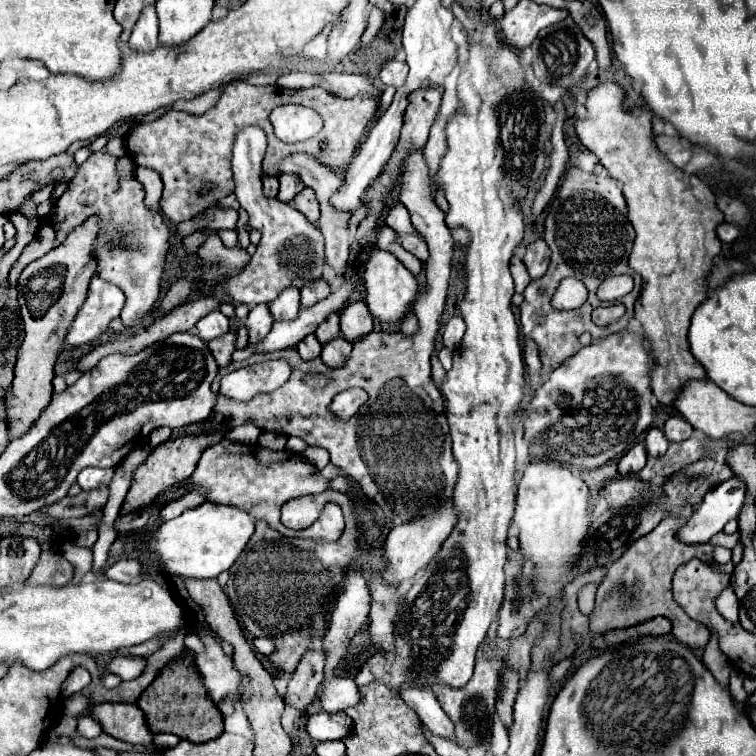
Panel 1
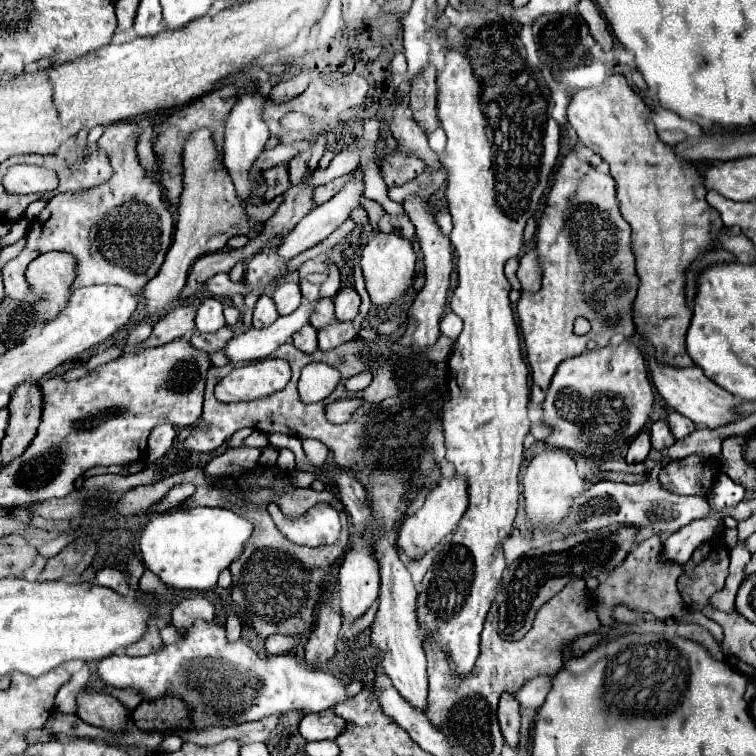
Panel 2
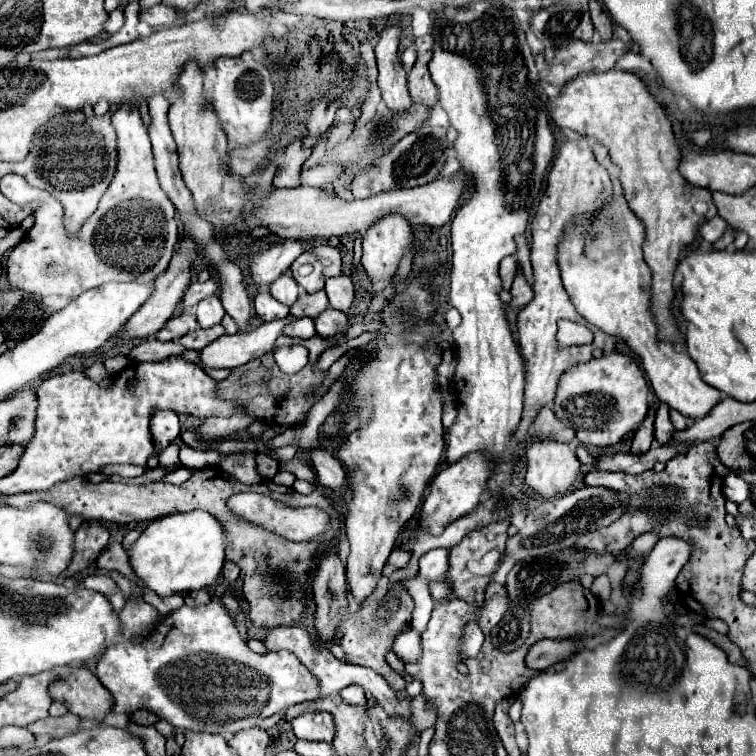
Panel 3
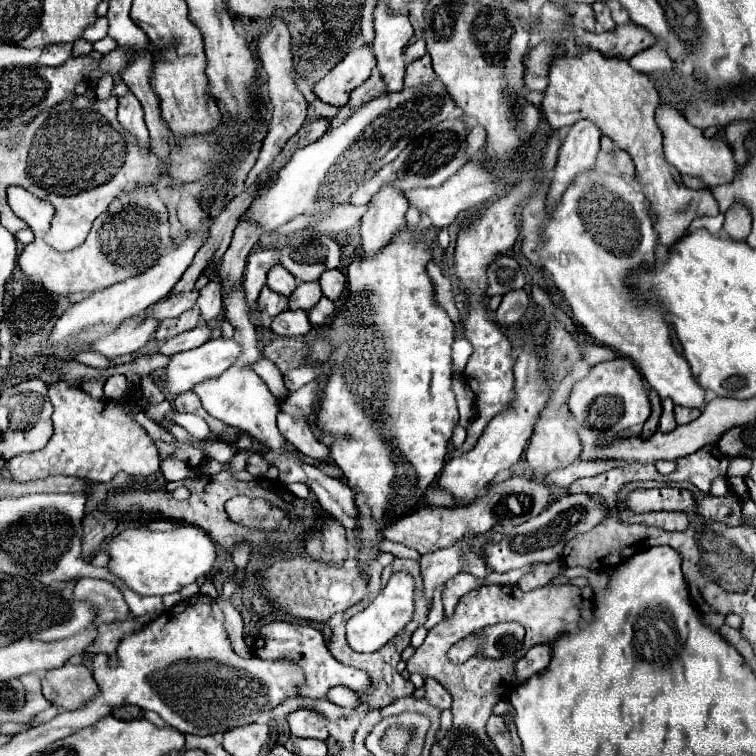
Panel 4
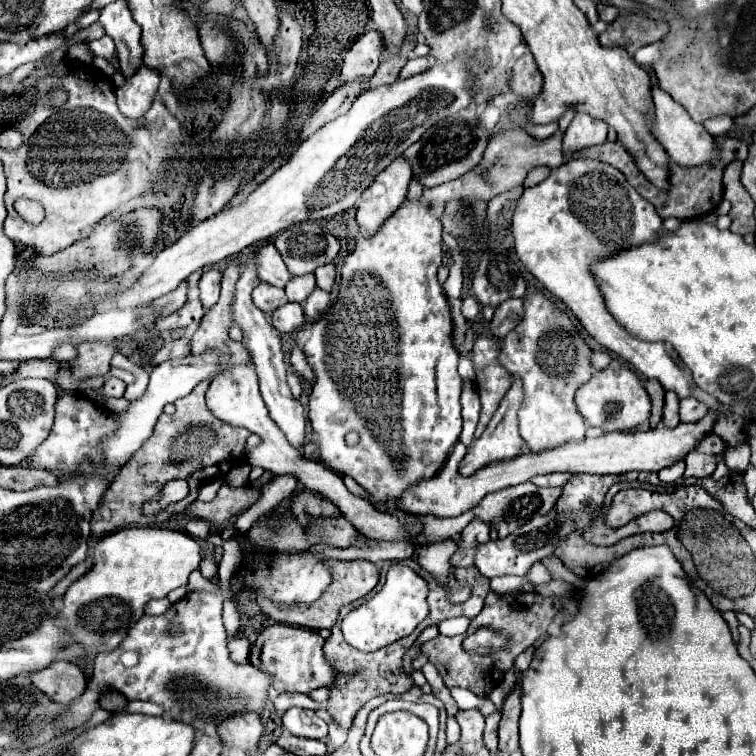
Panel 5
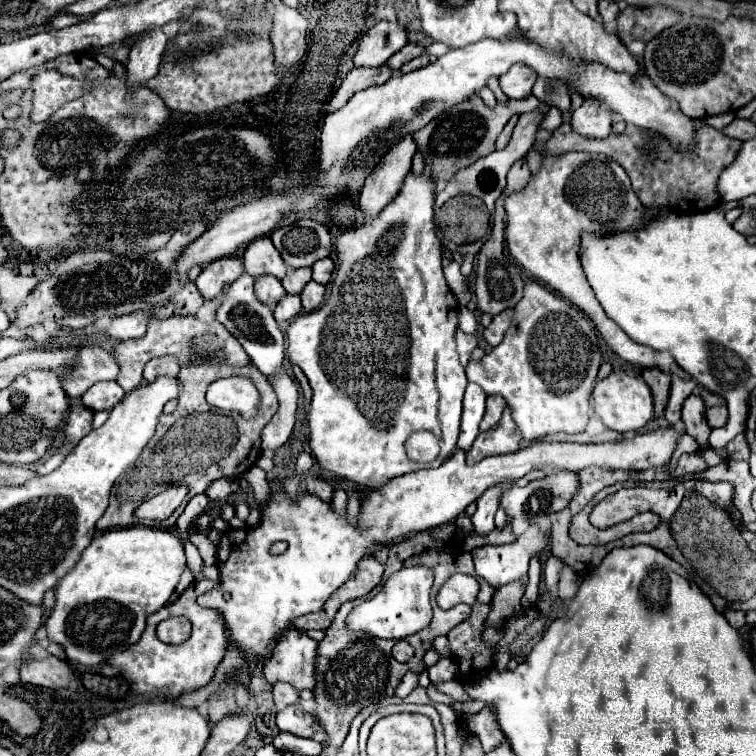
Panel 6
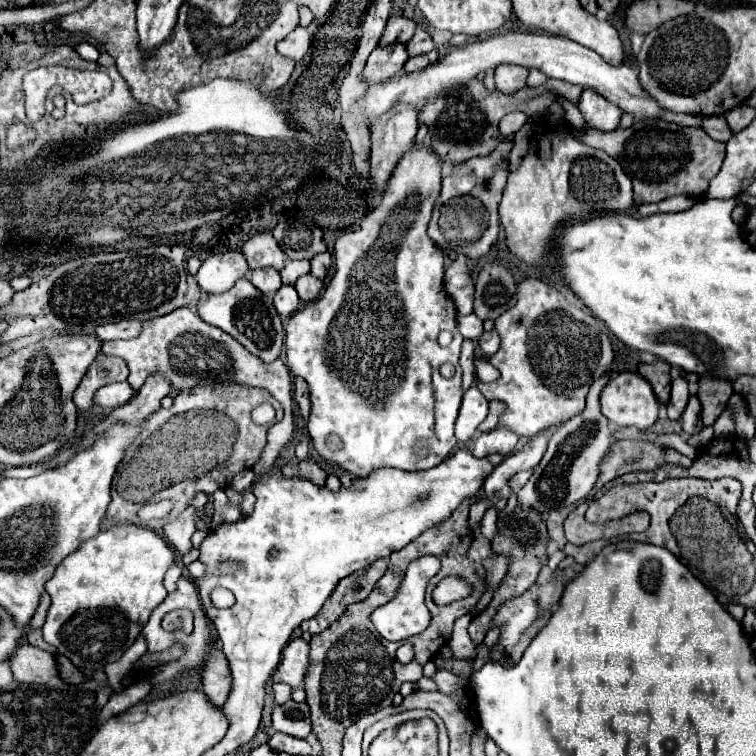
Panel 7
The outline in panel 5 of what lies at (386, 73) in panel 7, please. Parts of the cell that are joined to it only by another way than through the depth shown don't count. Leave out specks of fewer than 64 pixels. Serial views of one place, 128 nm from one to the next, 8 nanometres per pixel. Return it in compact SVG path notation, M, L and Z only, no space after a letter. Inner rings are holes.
M368 78L364 80L354 80L354 82L348 82L348 84L342 84L338 86L330 96L328 100L310 116L310 120L304 124L302 132L300 132L300 140L308 138L310 134L316 132L316 128L322 128L326 122L342 116L348 112L354 96L362 94L364 90L368 90Z

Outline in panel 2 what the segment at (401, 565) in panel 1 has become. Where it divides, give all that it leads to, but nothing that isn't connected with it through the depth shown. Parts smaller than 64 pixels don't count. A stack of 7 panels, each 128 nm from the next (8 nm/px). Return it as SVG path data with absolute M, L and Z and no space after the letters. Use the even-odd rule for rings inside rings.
M462 476L442 478L438 486L426 496L424 506L402 522L398 530L398 550L408 558L420 558L420 554L430 552L438 542L448 538L458 528L458 522L468 510L468 504L468 482Z

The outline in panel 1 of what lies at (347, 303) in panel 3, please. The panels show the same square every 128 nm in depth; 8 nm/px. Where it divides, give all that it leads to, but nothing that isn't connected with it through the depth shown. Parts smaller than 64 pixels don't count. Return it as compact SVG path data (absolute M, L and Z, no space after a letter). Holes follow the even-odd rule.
M350 300L340 310L340 330L350 342L372 332L372 314L362 300Z

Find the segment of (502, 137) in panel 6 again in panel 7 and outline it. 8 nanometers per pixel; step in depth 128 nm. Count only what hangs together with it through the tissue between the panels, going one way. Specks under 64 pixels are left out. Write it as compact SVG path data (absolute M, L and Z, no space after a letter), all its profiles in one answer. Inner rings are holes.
M515 111L507 114L499 123L499 131L504 136L515 134L527 122L528 117L520 111Z

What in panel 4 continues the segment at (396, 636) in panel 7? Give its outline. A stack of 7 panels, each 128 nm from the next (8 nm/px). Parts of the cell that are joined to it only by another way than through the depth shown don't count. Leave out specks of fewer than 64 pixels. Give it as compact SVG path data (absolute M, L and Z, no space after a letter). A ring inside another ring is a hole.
M394 572L372 604L346 622L346 640L356 652L376 652L398 636L414 616L414 578L408 572Z

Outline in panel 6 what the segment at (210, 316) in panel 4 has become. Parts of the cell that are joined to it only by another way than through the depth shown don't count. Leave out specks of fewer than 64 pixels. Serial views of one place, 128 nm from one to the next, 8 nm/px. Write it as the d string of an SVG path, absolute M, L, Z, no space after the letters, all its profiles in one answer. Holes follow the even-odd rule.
M224 256L202 268L202 274L196 278L196 286L206 300L214 300L224 286L232 284L242 274L242 260L236 256Z

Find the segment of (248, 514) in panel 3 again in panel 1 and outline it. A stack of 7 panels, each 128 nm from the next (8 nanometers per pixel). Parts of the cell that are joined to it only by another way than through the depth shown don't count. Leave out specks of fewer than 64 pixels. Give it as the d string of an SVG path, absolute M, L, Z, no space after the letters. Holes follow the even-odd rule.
M222 440L220 444L210 446L202 452L202 462L198 462L196 472L188 480L194 488L206 488L208 500L216 504L232 504L236 508L244 508L258 520L266 520L274 530L290 538L308 538L308 540L338 540L340 532L344 532L344 518L338 504L326 504L320 518L308 526L306 530L290 530L280 522L280 506L290 498L304 494L318 494L328 488L328 480L323 478L318 468L304 462L300 454L292 452L272 452L266 448L232 444Z

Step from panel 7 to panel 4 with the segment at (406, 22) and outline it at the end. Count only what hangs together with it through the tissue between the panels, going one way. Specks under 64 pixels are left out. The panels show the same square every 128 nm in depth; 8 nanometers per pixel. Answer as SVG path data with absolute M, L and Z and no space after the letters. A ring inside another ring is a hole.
M360 46L348 52L316 86L314 94L322 102L344 106L350 98L350 92L370 78L370 72L376 66L376 58L370 46Z

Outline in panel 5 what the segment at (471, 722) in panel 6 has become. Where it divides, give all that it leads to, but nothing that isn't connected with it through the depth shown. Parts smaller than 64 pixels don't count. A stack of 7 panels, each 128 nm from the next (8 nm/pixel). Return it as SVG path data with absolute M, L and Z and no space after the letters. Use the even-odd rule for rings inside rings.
M498 709L486 716L486 728L484 728L484 744L490 752L496 752L498 746L498 724L502 720L502 710Z

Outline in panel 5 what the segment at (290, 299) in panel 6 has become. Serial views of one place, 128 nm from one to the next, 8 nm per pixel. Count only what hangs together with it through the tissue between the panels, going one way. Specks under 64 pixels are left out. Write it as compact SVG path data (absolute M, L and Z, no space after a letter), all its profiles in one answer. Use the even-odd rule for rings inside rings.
M288 302L280 308L276 308L276 312L272 314L272 324L280 332L294 332L304 322L306 322L306 318L304 318L302 306L296 302Z

